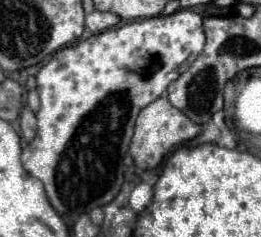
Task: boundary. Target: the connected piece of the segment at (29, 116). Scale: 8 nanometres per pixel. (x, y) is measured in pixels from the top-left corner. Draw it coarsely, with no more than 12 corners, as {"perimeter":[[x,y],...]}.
{"perimeter":[[29,107],[21,111],[21,133],[27,143],[35,137],[37,119]]}

